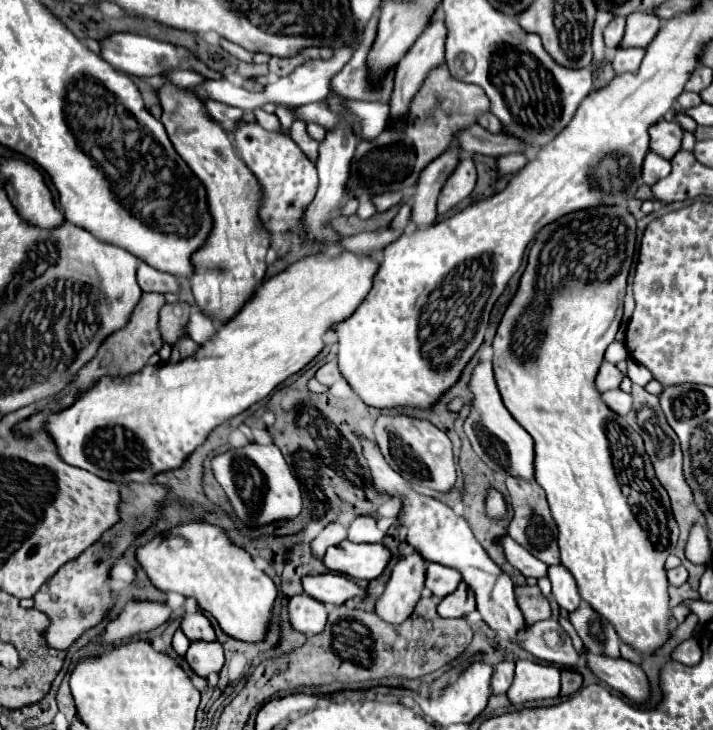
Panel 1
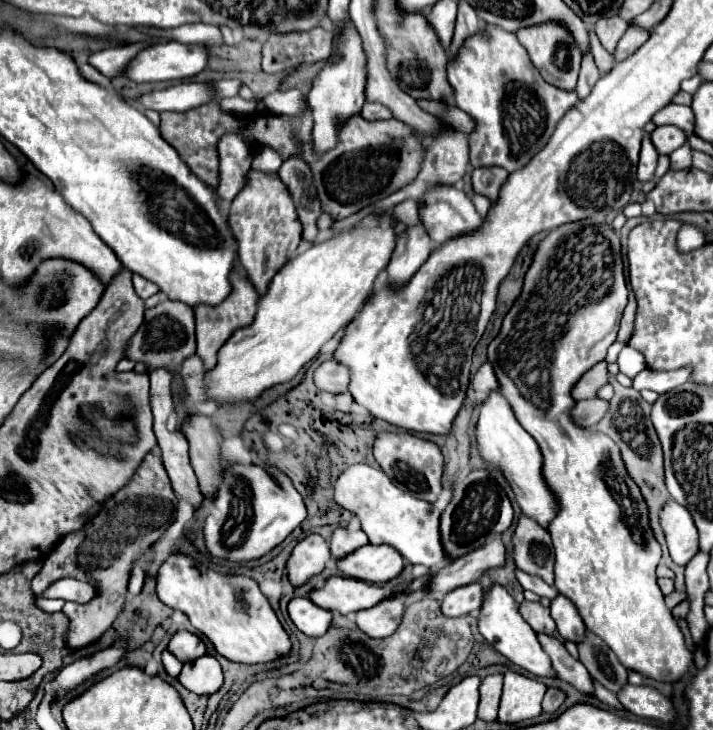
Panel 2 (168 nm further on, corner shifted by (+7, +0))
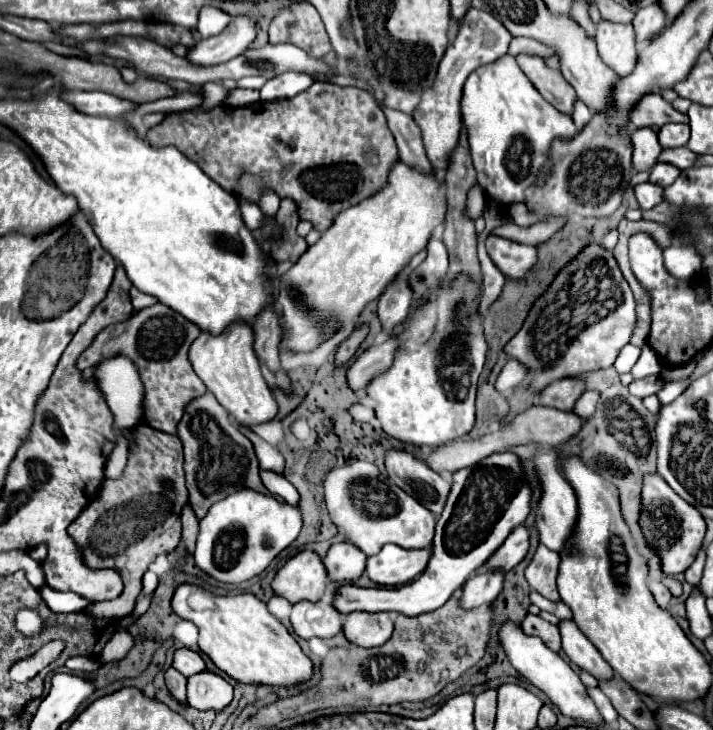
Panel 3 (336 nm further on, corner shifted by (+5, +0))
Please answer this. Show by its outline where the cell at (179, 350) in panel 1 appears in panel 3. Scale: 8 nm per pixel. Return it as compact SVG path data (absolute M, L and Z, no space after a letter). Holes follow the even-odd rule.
M187 504L183 508L183 542L187 546L187 550L195 550L195 540L197 540L197 532L199 532L199 518L193 510L191 504Z

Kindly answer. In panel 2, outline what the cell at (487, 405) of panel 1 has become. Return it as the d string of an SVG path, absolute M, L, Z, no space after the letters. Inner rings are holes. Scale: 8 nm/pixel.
M491 392L487 400L481 404L481 416L477 422L477 444L483 460L487 462L487 468L499 468L505 480L511 484L517 502L527 518L533 518L539 522L541 528L549 528L551 520L559 512L559 500L545 484L543 476L543 456L537 446L537 442L531 438L529 432L523 430L523 426L517 422L509 402L499 394Z

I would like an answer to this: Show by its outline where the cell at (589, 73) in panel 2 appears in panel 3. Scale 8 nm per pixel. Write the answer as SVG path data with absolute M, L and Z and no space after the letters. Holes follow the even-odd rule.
M577 98L577 102L575 102L575 110L573 110L573 120L575 120L575 126L577 128L581 128L581 126L585 126L589 120L591 120L591 110L587 108L587 106L583 106L583 100L581 98Z

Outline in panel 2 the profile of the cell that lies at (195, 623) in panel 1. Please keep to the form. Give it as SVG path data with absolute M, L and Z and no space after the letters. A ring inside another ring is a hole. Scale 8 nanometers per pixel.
M177 632L167 648L181 664L185 662L193 662L197 658L201 658L205 654L205 646L201 642L199 636L191 634L191 632Z

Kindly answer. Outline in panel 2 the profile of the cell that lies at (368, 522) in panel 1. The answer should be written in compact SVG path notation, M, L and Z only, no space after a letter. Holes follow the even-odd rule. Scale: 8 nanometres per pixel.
M337 528L331 538L331 556L335 560L341 560L341 558L345 558L345 554L351 554L353 550L357 550L365 544L367 544L367 536L363 530L347 532L343 528Z

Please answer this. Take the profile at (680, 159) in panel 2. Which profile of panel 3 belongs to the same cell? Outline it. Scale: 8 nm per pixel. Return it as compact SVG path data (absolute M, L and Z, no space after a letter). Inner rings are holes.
M659 162L651 168L651 178L649 182L655 182L659 186L669 186L671 182L675 182L675 178L679 176L679 168L667 162Z

